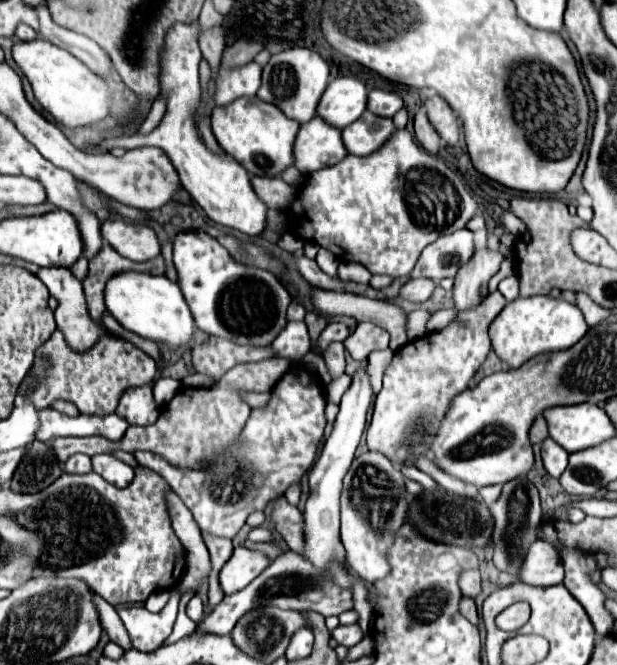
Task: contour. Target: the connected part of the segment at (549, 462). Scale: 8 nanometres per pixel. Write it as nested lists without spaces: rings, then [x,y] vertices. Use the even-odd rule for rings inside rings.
[[[546,438],[542,442],[542,462],[550,476],[560,478],[560,474],[568,466],[568,452],[560,444],[556,444],[552,438]]]

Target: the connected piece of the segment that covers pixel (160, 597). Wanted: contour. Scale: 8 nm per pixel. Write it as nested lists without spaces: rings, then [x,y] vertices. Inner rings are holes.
[[[162,590],[154,592],[154,594],[144,602],[144,606],[146,606],[150,612],[160,612],[160,610],[166,606],[168,600],[170,600],[170,592],[168,592],[168,590]]]

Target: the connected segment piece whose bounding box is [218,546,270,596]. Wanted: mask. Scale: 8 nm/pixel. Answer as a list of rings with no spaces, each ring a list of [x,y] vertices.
[[[244,546],[234,548],[230,560],[222,566],[222,572],[218,574],[218,582],[224,596],[246,588],[268,564],[270,560],[264,552],[248,550]]]

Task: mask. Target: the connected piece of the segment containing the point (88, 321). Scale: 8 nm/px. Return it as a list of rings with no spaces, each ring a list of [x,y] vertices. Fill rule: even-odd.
[[[40,268],[38,278],[46,284],[50,294],[58,300],[58,308],[56,308],[54,316],[56,316],[58,330],[64,334],[66,344],[76,352],[88,352],[96,344],[96,340],[102,336],[104,328],[100,328],[88,314],[82,282],[68,268]]]

